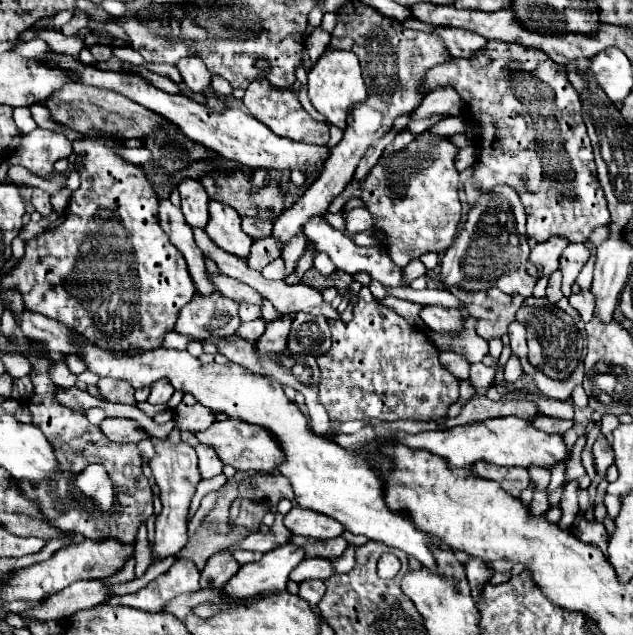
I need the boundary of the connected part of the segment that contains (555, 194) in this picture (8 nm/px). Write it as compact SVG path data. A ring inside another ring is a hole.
M488 41L484 49L468 59L450 59L428 69L420 91L428 93L442 85L454 87L468 107L468 119L476 119L474 123L480 123L478 137L474 141L478 155L472 167L474 175L464 183L464 191L470 191L472 187L476 189L476 185L514 187L526 209L528 237L536 241L562 235L570 243L582 243L590 237L596 225L610 223L590 143L558 141L558 145L564 147L564 153L552 153L548 147L554 147L554 141L546 139L544 123L548 121L550 107L546 109L546 105L536 105L536 99L532 95L528 97L528 87L530 93L536 93L538 87L572 87L562 65L554 63L538 49L526 49L518 43L506 41ZM558 165L570 167L558 169Z

